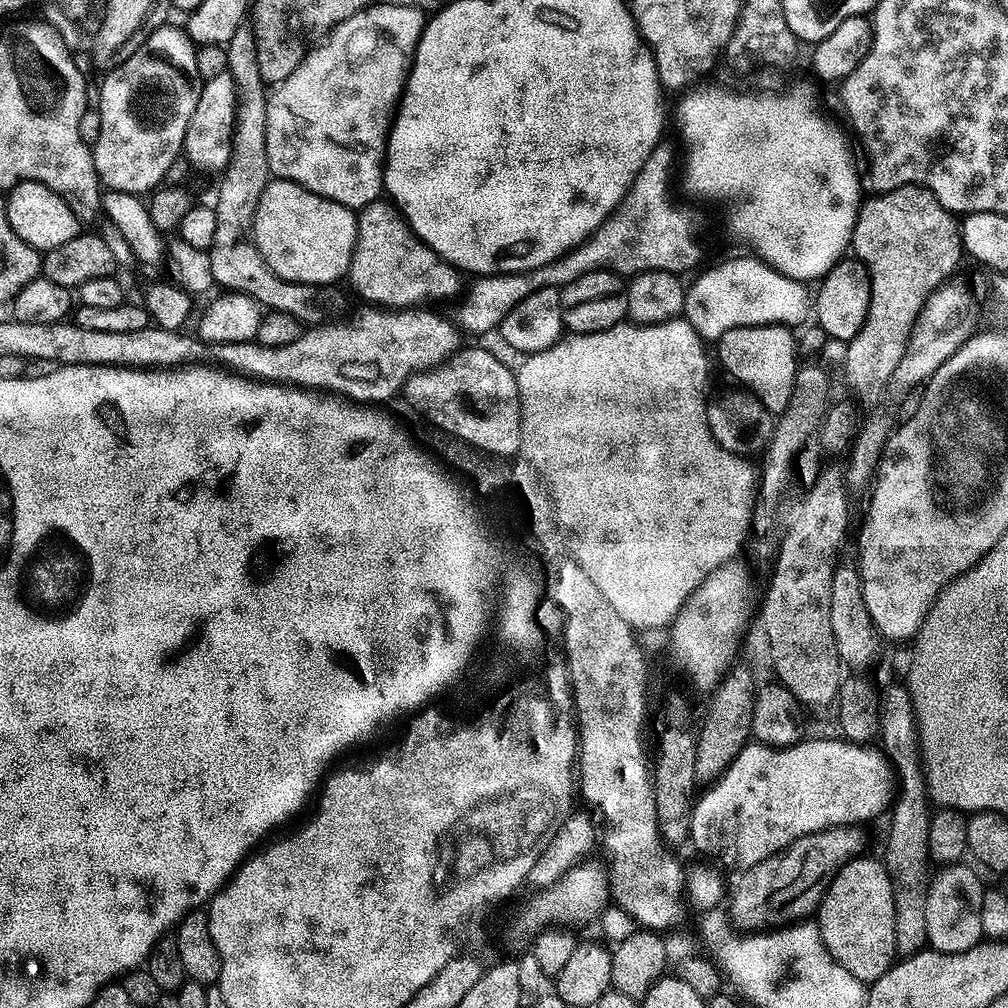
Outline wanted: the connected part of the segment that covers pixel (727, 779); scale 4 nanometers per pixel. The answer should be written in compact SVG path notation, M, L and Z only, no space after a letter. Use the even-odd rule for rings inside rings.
M804 738L789 748L771 748L769 744L759 742L745 744L727 768L709 783L713 784L695 797L692 817L688 819L690 844L721 869L743 870L758 866L758 862L790 847L806 834L827 828L860 826L865 823L863 820L878 815L883 808L884 812L894 794L894 782L885 757L879 751L871 752L871 747L852 745L843 738L835 739Z

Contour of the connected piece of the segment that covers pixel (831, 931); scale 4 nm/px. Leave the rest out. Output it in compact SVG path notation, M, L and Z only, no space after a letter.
M868 854L846 861L824 891L818 909L818 923L826 950L839 964L846 966L854 978L865 982L882 978L898 956L894 890L883 863L879 859L871 860Z

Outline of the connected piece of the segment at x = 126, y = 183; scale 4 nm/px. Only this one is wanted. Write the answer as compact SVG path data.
M165 26L154 30L150 38L126 62L107 73L100 84L101 134L96 144L91 145L96 173L100 175L101 185L114 192L135 192L148 194L165 183L164 175L172 168L172 163L182 156L186 126L198 98L202 81L196 65L197 45L189 40L183 27Z

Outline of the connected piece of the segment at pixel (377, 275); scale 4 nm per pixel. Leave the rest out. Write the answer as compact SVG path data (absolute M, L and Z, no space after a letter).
M381 198L370 202L365 208L359 209L356 218L356 252L352 255L352 264L348 268L348 274L346 277L347 283L352 283L352 288L361 296L364 300L369 300L369 305L377 308L383 308L385 310L405 310L412 309L417 306L427 305L427 300L448 300L451 296L456 296L460 292L460 279L462 279L461 273L454 267L453 264L448 264L440 258L440 255L433 250L430 246L426 246L415 234L412 232L412 228L408 225L407 220L400 212L400 209L395 204L389 202L387 199Z

